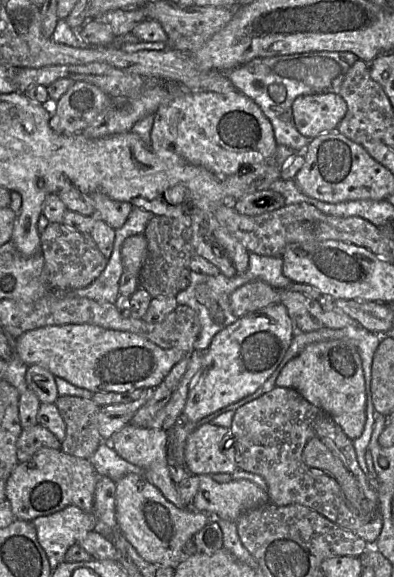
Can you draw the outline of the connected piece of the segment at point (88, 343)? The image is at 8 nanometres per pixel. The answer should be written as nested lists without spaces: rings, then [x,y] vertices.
[[[93,324],[50,325],[28,330],[16,338],[16,352],[26,365],[40,365],[55,377],[92,393],[155,388],[186,355],[179,349],[164,349],[137,334]]]

